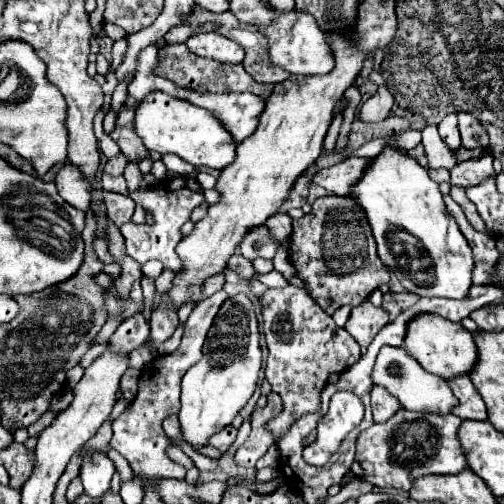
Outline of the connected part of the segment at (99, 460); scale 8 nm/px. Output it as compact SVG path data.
M94 453L94 457L86 457L80 467L84 493L94 499L102 497L110 489L110 479L114 471L114 463L104 453Z

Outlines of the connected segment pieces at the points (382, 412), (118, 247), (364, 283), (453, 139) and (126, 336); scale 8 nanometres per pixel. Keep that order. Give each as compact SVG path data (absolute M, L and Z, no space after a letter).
M378 385L372 389L372 413L374 413L374 421L376 423L384 423L400 407L402 405L398 405L398 399L394 395L386 393L386 389L382 389Z
M110 223L110 229L108 229L108 247L110 247L110 253L114 255L114 263L122 263L122 259L124 259L124 255L126 255L126 245L124 245L124 237L122 237L122 233L120 233L120 229L114 225L114 223Z
M326 195L316 199L310 215L292 221L292 235L286 251L310 297L328 315L342 305L360 305L382 283L390 281L390 271L376 253L376 241L370 233L366 213L362 213L362 207L350 195Z
M446 115L440 125L438 125L438 133L442 137L442 141L450 147L450 149L460 149L460 133L458 133L458 121L456 115Z
M142 313L126 319L116 331L114 335L108 339L110 345L114 345L114 353L126 353L130 355L134 349L138 349L144 339L148 337L150 333L150 327L148 327L148 321Z

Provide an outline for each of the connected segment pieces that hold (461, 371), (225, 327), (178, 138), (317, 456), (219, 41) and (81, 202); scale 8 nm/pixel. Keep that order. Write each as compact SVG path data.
M418 315L414 321L410 321L406 341L404 341L404 349L426 371L430 371L430 373L434 373L434 375L438 375L446 381L450 377L468 375L478 361L476 341L474 341L472 333L466 331L460 323L446 321L444 317L438 317L438 315Z
M244 293L230 297L220 307L208 331L202 359L190 367L182 379L182 409L178 419L182 439L194 451L206 447L214 433L228 427L252 397L258 383L258 371L262 367L262 351L258 341L260 333L252 301Z
M150 93L144 97L136 109L136 133L142 137L148 151L158 153L174 153L180 159L196 165L196 167L210 167L210 169L226 169L234 161L236 141L224 129L218 119L202 107L194 107L188 101L170 97L166 93Z
M338 391L330 399L328 413L316 427L317 439L303 450L304 460L311 465L322 466L340 447L340 441L350 433L364 417L364 403L350 391Z
M198 33L190 37L186 45L192 53L216 59L220 63L242 63L244 59L244 49L220 33Z
M66 163L58 171L54 183L56 183L58 195L72 207L82 211L90 207L90 185L86 185L86 179L82 177L80 169L74 169L74 165Z

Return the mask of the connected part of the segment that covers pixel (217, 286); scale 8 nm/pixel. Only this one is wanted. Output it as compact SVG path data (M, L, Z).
M220 273L220 275L216 275L216 277L210 277L206 283L204 283L206 287L204 287L204 297L210 297L210 295L214 295L216 291L220 291L222 287L224 287L224 275Z

